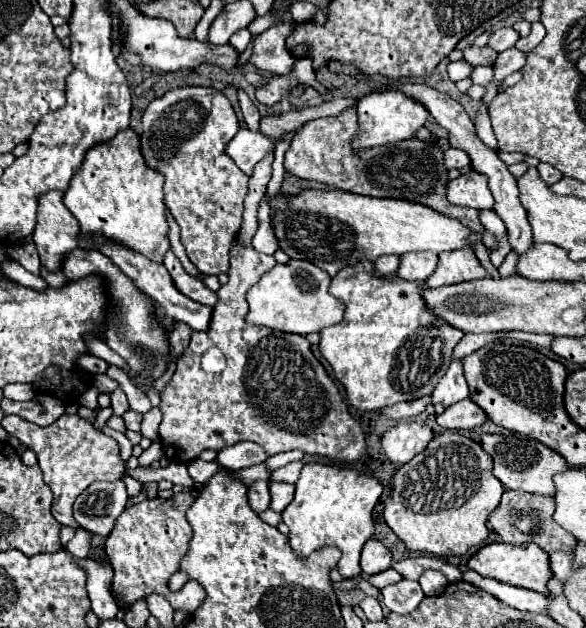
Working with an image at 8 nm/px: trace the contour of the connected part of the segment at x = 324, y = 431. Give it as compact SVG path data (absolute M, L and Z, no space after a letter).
M238 242L232 248L228 270L230 280L218 290L218 304L214 306L210 330L192 334L190 346L182 352L176 372L160 394L162 422L158 434L164 456L170 462L188 464L204 450L220 452L222 448L242 440L256 442L268 456L288 450L302 450L308 456L322 456L340 464L352 464L364 456L366 440L362 426L350 416L338 386L328 376L324 366L314 358L310 342L298 334L274 332L258 326L250 328L250 324L244 322L248 314L246 292L274 266L274 256L260 254L254 248L244 248Z

